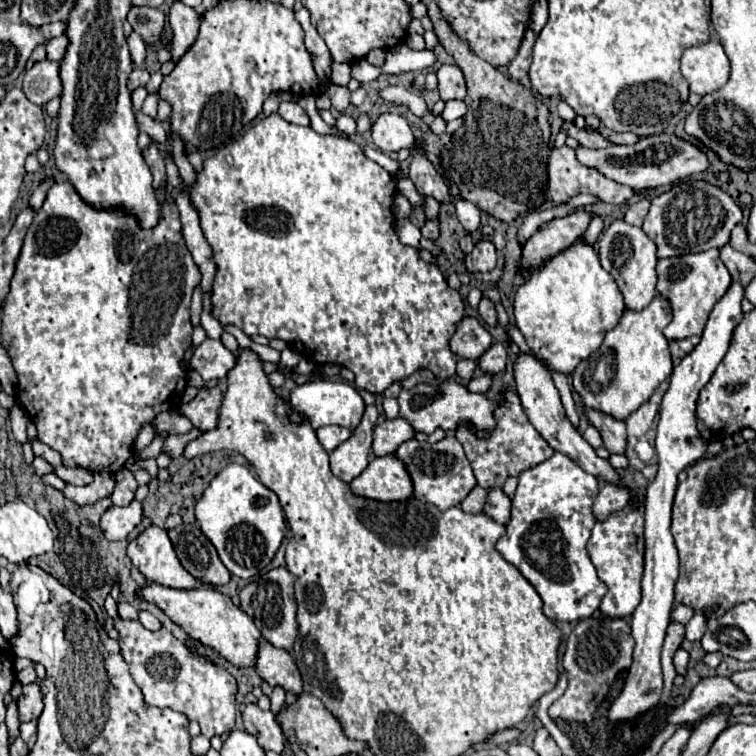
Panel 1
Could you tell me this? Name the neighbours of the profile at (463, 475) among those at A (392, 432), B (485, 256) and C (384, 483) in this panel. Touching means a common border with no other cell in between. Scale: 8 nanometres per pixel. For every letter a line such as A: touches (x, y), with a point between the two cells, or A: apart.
A: touches (403, 443)
B: apart
C: touches (407, 471)

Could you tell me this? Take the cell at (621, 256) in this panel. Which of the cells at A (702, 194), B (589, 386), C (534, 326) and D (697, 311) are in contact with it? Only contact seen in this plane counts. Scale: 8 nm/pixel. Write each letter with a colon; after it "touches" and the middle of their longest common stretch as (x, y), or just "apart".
A: touches (651, 239)
B: touches (642, 307)
C: touches (610, 274)
D: touches (656, 276)

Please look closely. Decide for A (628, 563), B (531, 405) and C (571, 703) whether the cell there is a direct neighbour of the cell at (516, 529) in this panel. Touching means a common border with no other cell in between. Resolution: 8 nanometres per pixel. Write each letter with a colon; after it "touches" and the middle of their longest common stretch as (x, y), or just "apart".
A: touches (595, 566)
B: touches (577, 464)
C: touches (585, 618)

